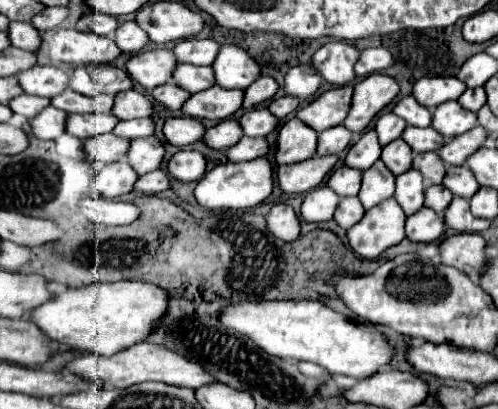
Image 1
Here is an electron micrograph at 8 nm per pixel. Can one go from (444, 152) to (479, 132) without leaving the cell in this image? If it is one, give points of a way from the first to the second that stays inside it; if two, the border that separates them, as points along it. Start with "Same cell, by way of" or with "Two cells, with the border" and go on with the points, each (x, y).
Same cell, by way of (447, 158), (464, 151)

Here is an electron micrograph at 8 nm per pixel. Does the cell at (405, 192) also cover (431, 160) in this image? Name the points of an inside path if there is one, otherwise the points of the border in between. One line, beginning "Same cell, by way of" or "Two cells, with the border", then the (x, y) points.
Two cells, with the border (412, 167), (414, 168), (414, 170), (418, 170), (418, 172), (422, 174), (423, 181), (425, 182), (425, 187)

